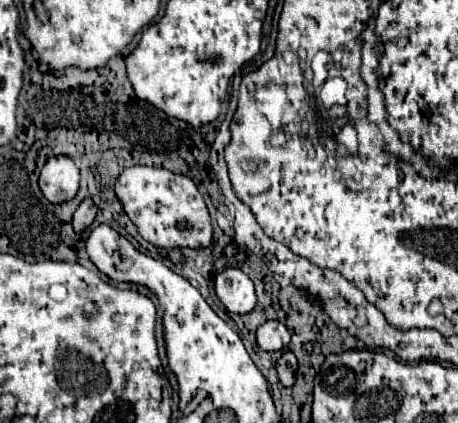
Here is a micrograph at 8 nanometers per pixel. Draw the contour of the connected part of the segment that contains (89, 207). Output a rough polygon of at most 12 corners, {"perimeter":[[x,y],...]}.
{"perimeter":[[83,199],[73,213],[75,233],[85,231],[97,215],[97,205]]}

